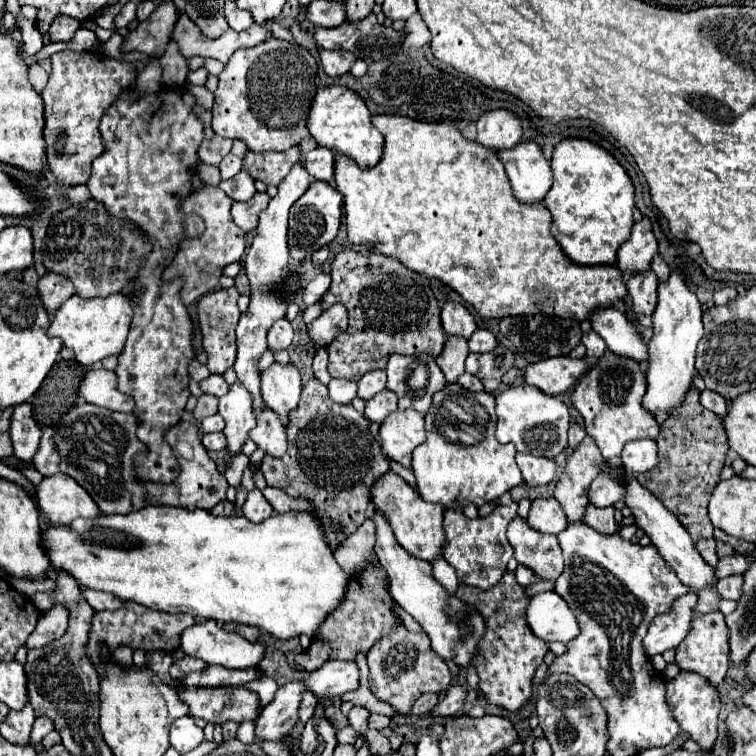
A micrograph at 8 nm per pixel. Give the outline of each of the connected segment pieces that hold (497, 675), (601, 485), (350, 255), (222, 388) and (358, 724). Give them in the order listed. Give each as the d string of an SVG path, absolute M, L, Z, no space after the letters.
M505 573L501 583L489 591L477 591L475 587L459 585L457 597L485 617L487 629L485 637L481 639L481 653L477 653L473 659L473 665L479 673L479 695L485 697L489 705L517 713L531 697L531 679L535 669L543 663L543 655L549 651L547 643L539 641L525 623L525 607L529 605L525 587L515 581L513 573Z
M601 473L589 485L587 499L595 507L609 507L609 505L615 505L617 501L621 501L623 493L625 493L625 487L619 481L619 477L615 477L615 473Z
M341 251L341 253L335 255L335 259L333 259L333 263L331 263L331 279L333 279L333 281L331 281L329 291L321 297L323 309L329 309L331 305L341 303L341 305L345 305L345 309L347 309L347 313L349 313L349 327L347 327L347 331L341 333L341 335L327 347L327 355L329 355L329 375L331 375L331 377L343 377L343 379L349 379L349 381L359 381L367 371L385 369L387 359L389 359L389 355L393 355L393 353L399 353L399 355L423 355L423 353L425 353L425 355L431 355L431 357L437 357L437 355L441 353L441 349L443 349L443 345L445 345L445 331L443 331L443 327L441 327L441 317L439 317L441 307L439 307L439 303L437 303L437 299L435 299L435 295L433 295L433 291L431 291L431 285L429 285L429 289L427 289L427 277L423 277L423 275L419 275L419 273L407 269L405 265L401 265L401 261L391 259L391 257L383 255L383 253L373 253L373 251L371 251L371 253Z
M209 375L209 377L207 377L205 381L201 381L199 385L201 385L201 389L203 389L205 393L215 395L215 397L221 397L221 395L225 395L225 393L229 391L229 385L227 385L227 381L225 381L221 375Z
M353 707L351 713L347 715L349 719L349 725L359 731L359 733L365 733L367 731L367 719L369 719L369 711L365 707Z

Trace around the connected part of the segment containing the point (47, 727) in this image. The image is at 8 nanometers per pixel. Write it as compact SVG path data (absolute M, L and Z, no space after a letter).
M37 717L31 729L31 735L29 735L29 743L37 745L49 731L53 731L53 721L47 717Z

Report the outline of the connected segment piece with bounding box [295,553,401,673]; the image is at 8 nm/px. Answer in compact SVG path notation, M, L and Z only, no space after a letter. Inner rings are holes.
M373 553L367 559L365 569L353 573L347 583L347 593L341 601L341 605L327 615L327 619L319 625L317 633L311 639L311 645L307 651L299 653L295 657L295 665L305 671L319 669L325 661L341 659L341 661L355 661L357 653L369 653L369 649L385 635L391 633L393 625L397 625L401 617L395 613L395 601L389 593L389 579L383 571L377 555Z

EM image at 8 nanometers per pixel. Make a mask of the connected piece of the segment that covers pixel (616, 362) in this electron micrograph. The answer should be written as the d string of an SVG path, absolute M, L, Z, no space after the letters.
M615 353L603 355L575 387L571 403L583 417L583 427L587 435L595 441L605 459L619 457L627 441L655 439L659 435L659 423L643 409L641 403L645 389L647 383L641 363Z

